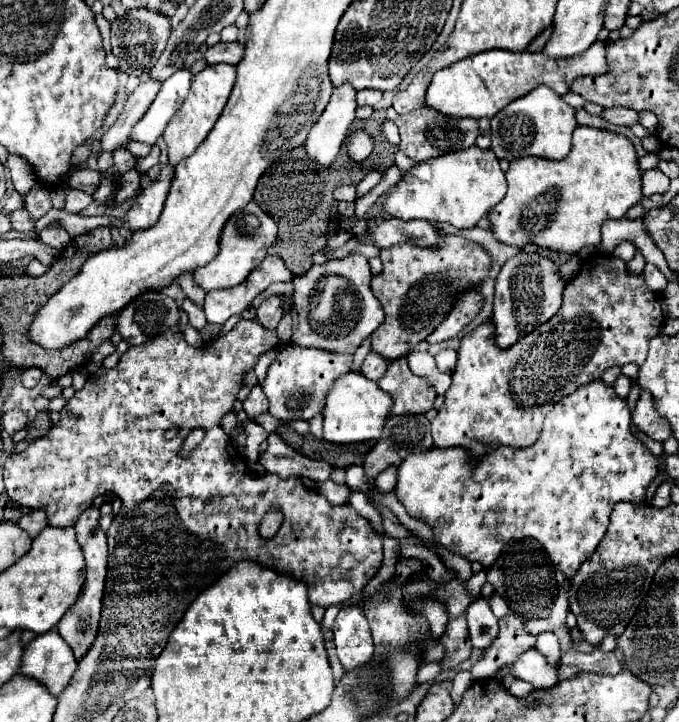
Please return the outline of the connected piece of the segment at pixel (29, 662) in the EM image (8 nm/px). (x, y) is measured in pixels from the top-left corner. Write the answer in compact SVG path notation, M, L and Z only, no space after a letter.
M49 630L39 634L25 648L25 656L21 662L21 672L43 682L53 696L59 696L73 678L77 670L77 660L73 650L59 636L57 630Z

